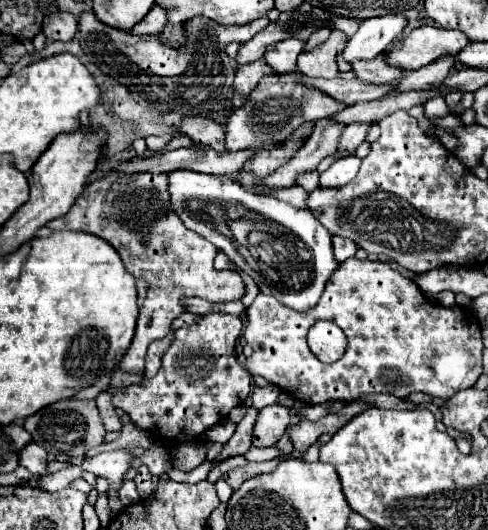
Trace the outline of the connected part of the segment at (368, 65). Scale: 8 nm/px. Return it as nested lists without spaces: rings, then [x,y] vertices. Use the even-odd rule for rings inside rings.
[[[378,54],[378,58],[372,58],[372,60],[352,62],[352,70],[356,72],[356,76],[360,80],[370,82],[370,84],[396,82],[396,80],[400,80],[406,74],[406,70],[402,70],[398,66],[390,66],[386,62],[386,54]]]

